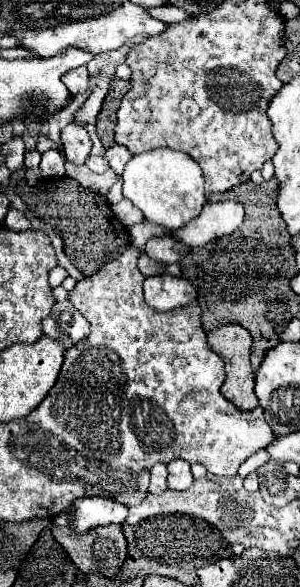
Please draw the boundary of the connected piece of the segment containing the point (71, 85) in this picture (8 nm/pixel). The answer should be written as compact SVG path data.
M81 66L81 68L75 68L75 70L69 70L67 74L61 76L63 84L67 86L67 90L75 96L75 94L83 94L87 88L89 88L89 74L87 74L87 68Z

